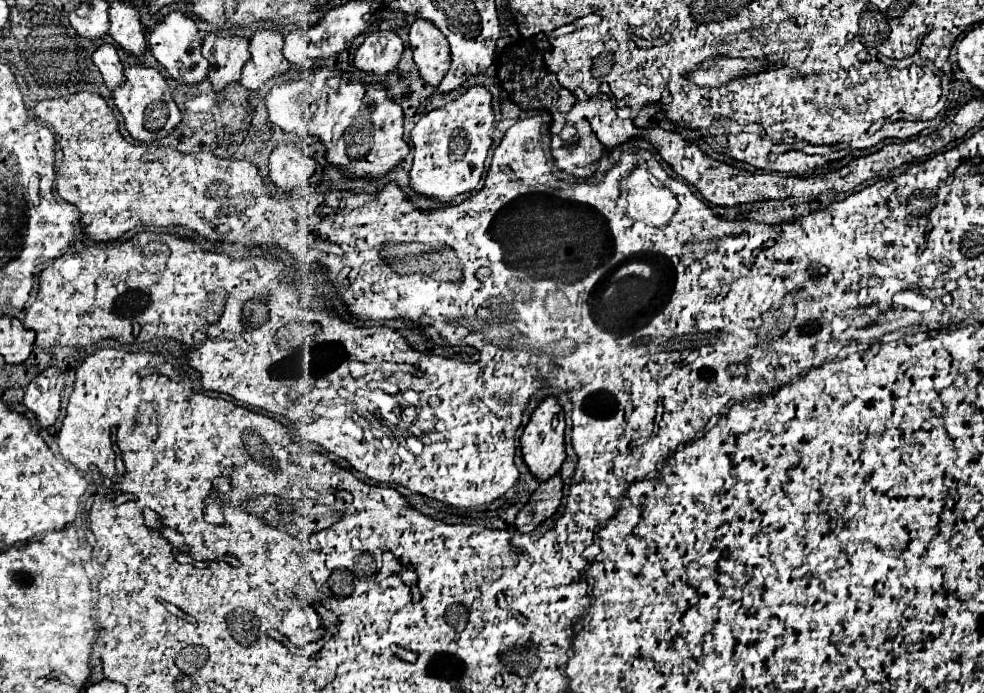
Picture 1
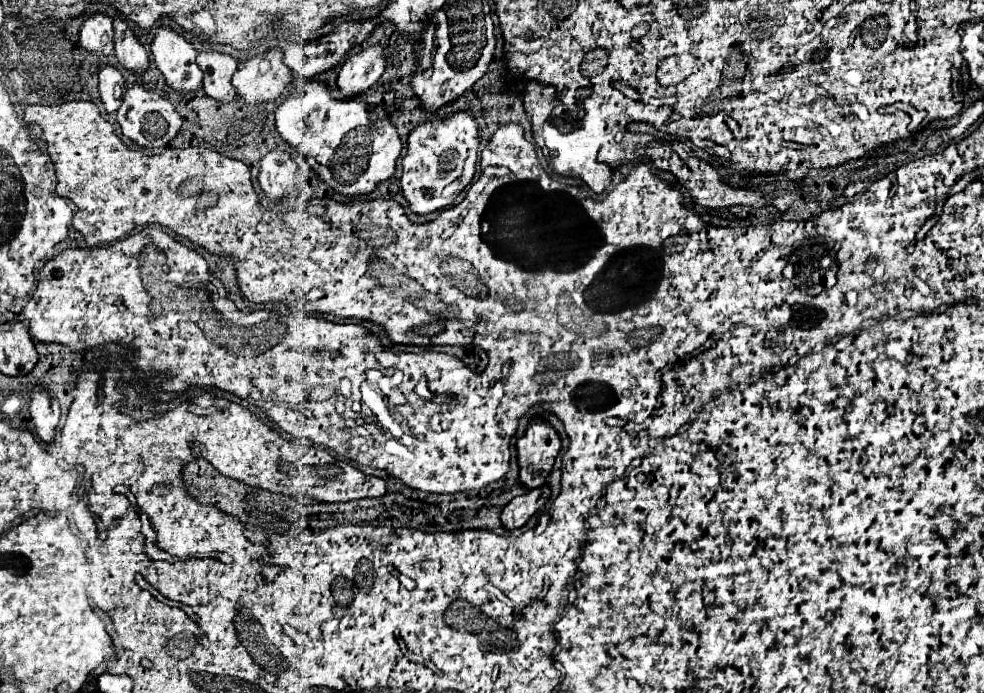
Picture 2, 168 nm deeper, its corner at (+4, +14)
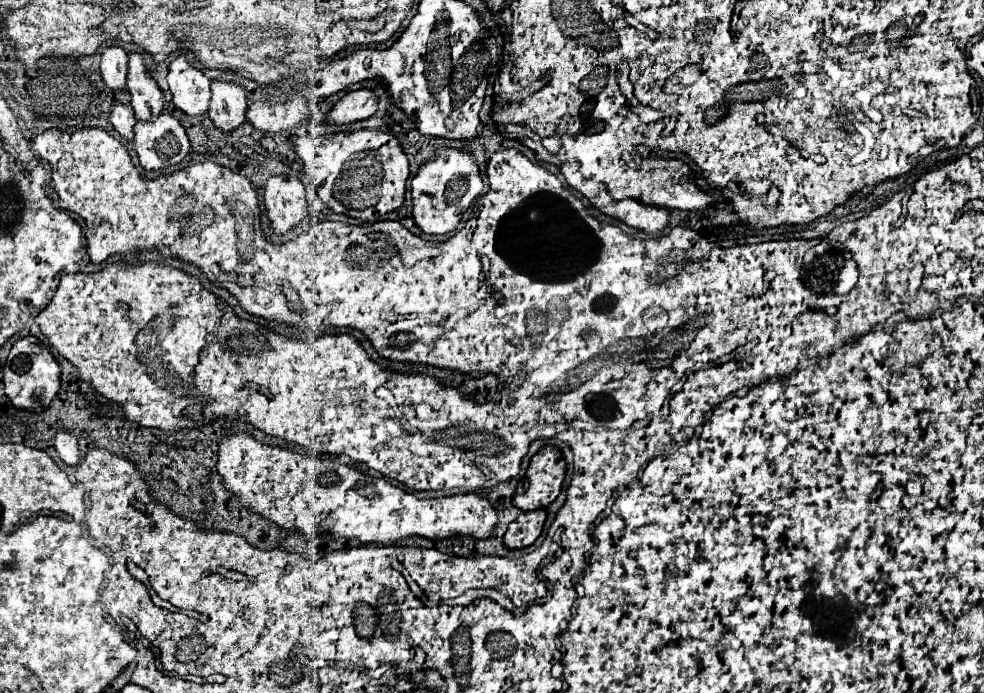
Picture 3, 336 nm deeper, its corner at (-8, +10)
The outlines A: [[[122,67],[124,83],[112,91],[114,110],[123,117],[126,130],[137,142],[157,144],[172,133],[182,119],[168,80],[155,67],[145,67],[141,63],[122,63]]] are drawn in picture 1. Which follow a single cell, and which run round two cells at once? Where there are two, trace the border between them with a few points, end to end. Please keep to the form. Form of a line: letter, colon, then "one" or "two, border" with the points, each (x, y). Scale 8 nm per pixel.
A: one

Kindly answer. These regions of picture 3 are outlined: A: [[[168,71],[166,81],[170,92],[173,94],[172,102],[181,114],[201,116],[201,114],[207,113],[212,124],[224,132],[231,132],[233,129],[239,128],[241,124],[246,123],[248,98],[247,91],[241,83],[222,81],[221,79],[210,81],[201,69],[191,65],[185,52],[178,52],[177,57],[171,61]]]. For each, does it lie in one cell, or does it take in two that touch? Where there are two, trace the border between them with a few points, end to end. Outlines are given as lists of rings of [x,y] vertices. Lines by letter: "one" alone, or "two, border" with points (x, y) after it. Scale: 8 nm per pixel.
A: two, border (210, 81), (209, 90), (211, 96), (207, 112)

